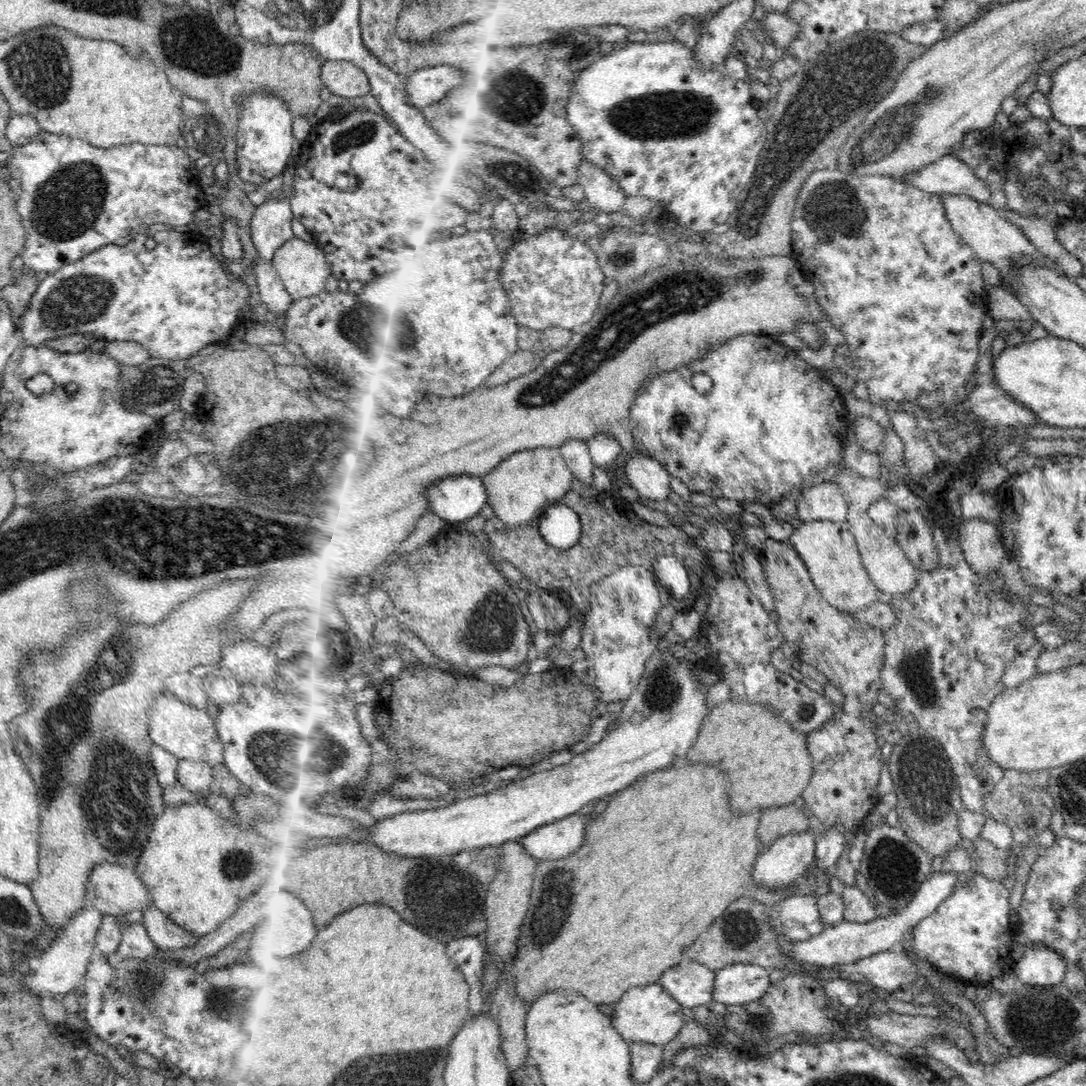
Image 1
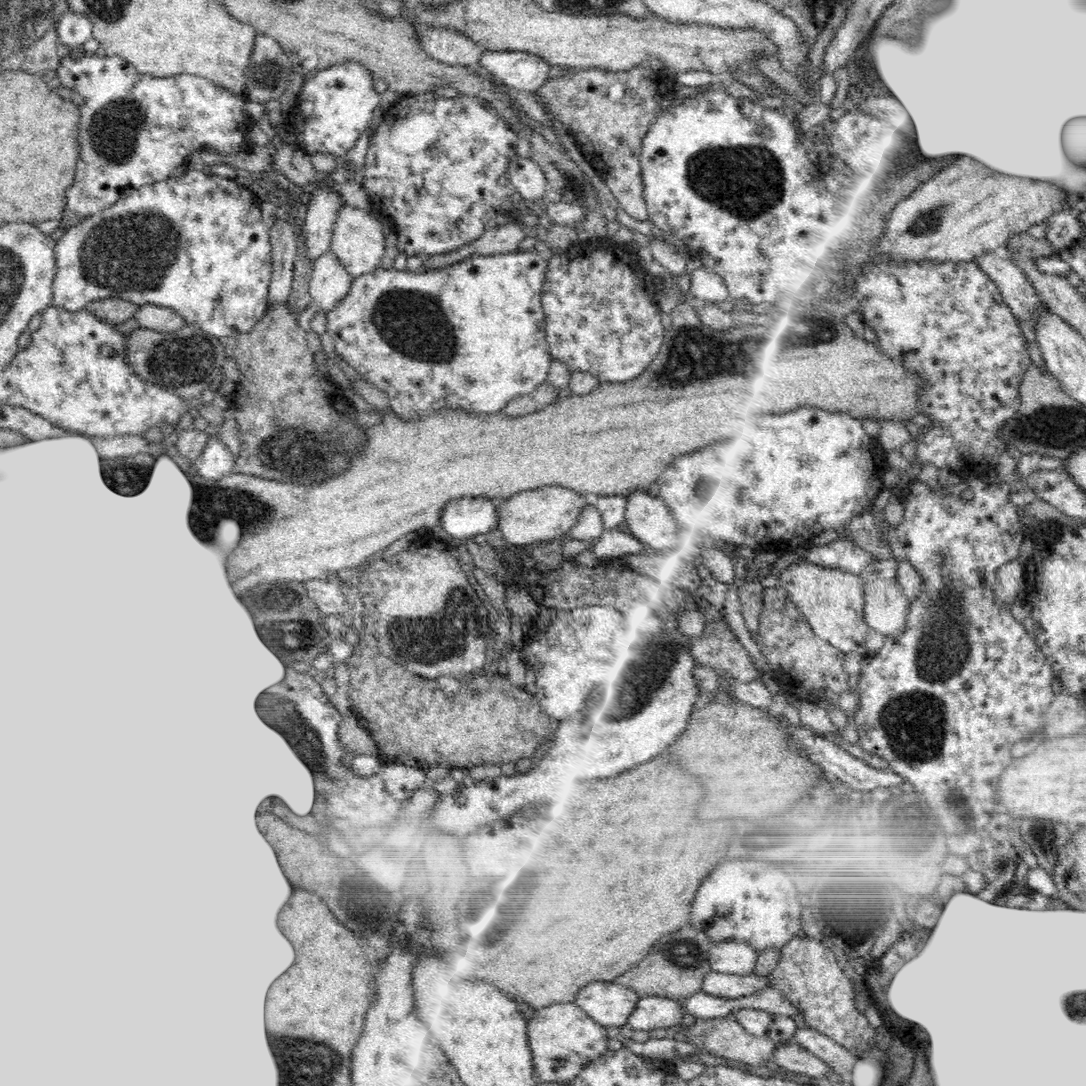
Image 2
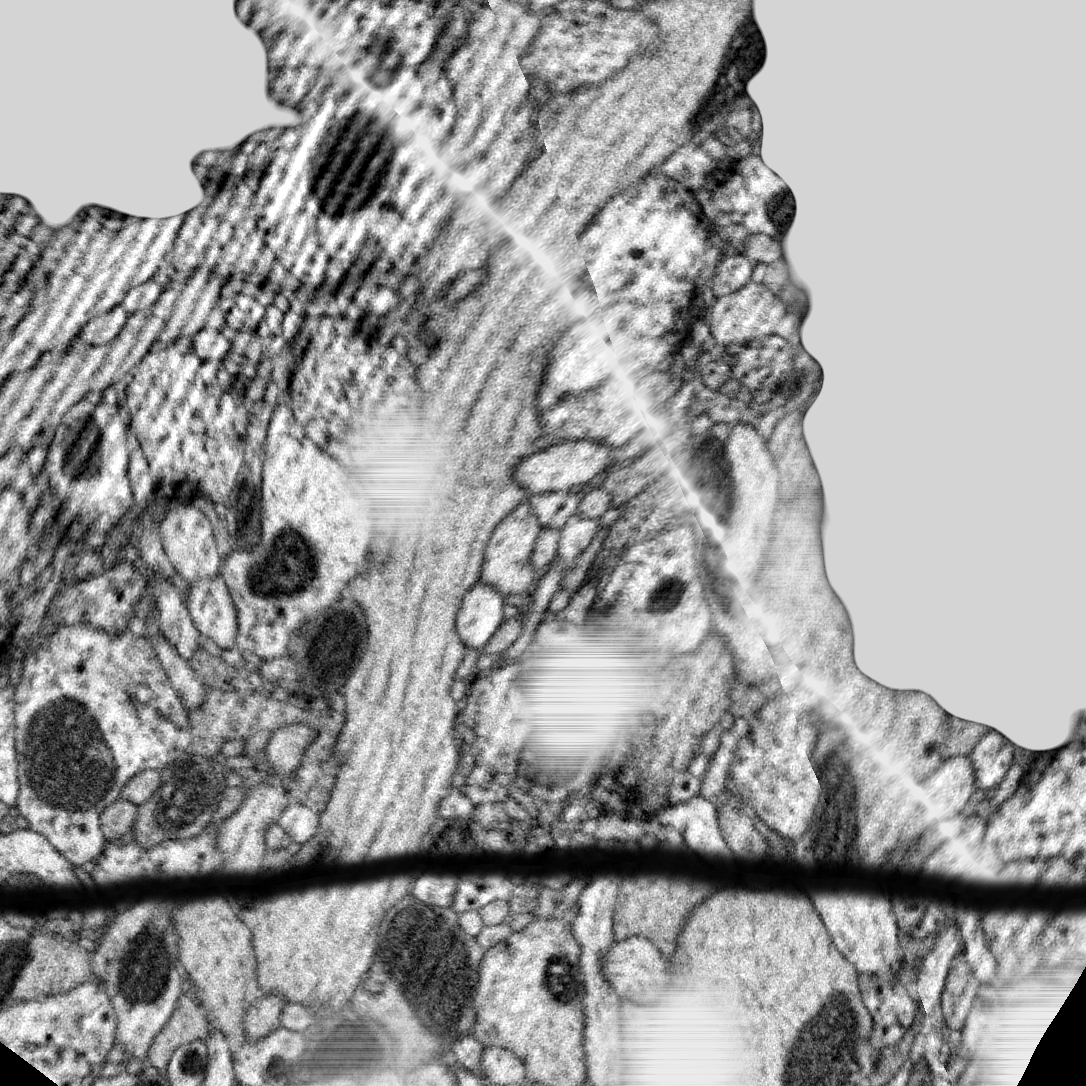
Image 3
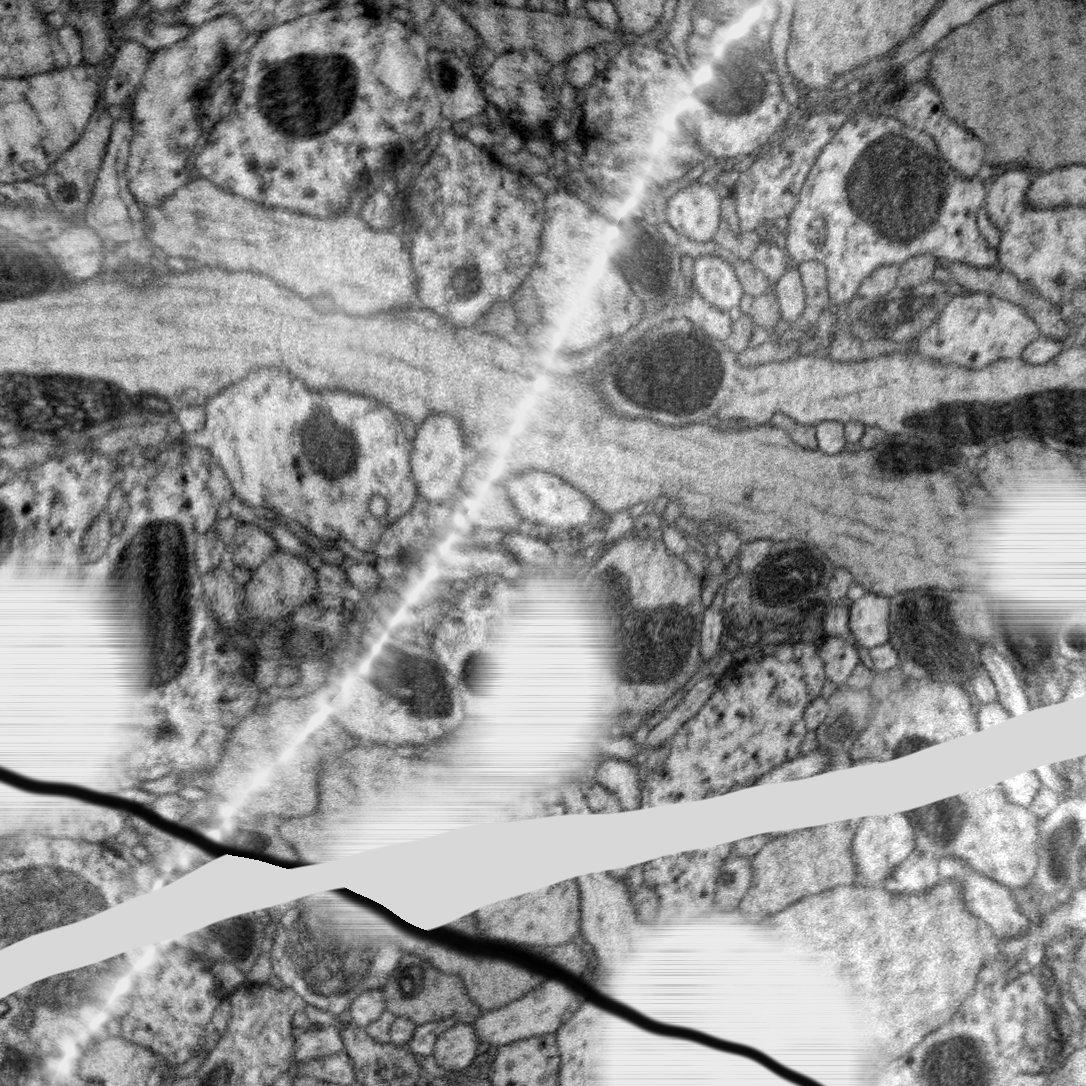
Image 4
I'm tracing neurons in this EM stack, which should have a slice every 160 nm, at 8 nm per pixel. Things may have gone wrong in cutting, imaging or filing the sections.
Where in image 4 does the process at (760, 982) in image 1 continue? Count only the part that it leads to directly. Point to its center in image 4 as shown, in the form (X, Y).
(454, 1050)

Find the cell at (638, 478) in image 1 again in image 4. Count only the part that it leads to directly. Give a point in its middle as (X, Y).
(435, 458)

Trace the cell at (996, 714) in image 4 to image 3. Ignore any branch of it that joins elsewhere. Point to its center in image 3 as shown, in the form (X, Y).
(502, 1066)

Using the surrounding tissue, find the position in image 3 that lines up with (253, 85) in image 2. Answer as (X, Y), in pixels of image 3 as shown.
(12, 525)

